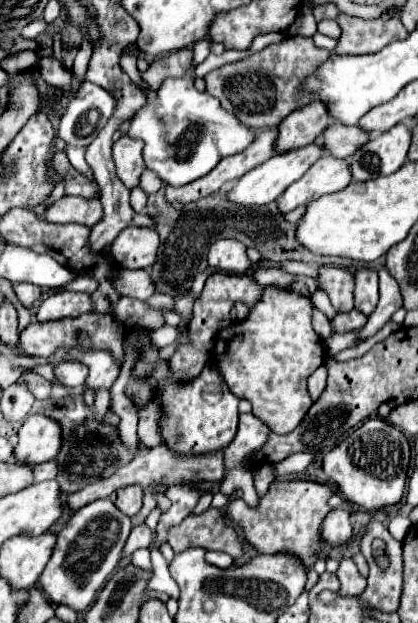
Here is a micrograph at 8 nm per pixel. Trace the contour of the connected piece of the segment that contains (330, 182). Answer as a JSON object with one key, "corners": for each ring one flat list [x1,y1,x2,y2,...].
{"corners":[[325,154,297,182,293,182,277,200,279,210,289,212,301,204,309,204,325,194,339,192,353,182,351,164]]}

